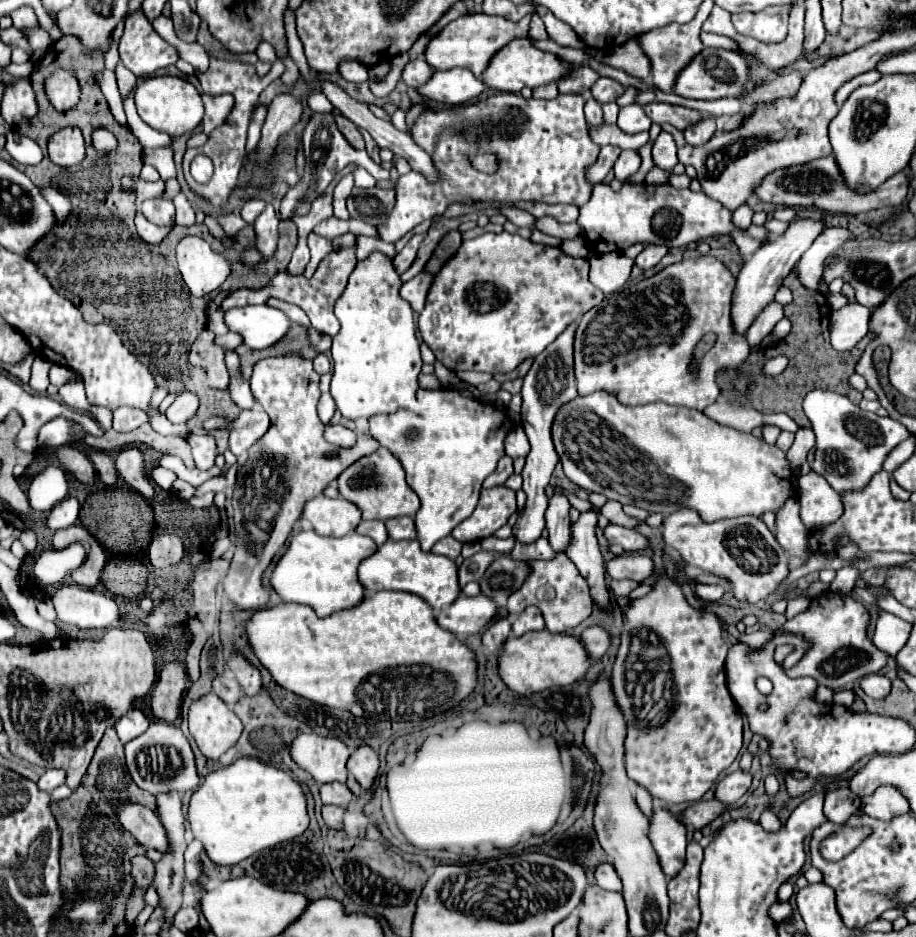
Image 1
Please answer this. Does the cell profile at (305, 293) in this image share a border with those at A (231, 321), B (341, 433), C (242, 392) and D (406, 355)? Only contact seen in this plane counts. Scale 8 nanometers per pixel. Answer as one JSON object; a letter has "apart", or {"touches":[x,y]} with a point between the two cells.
{"A":{"touches":[244,305]},"B":"apart","C":"apart","D":{"touches":[338,298]}}

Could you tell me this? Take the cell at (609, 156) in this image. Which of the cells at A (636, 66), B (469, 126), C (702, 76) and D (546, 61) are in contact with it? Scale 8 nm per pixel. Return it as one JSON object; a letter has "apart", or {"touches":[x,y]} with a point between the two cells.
{"A":"apart","B":{"touches":[592,166]},"C":"apart","D":"apart"}

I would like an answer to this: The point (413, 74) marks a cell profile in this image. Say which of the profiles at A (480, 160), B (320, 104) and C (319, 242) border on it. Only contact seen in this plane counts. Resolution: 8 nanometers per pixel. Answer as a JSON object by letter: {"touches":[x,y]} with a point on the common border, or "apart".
{"A":"apart","B":"apart","C":"apart"}

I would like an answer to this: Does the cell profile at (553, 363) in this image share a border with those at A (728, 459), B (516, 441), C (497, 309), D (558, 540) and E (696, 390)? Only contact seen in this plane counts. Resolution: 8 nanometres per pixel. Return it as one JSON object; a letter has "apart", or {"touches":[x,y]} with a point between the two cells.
{"A":{"touches":[552,426]},"B":{"touches":[528,440]},"C":{"touches":[555,339]},"D":{"touches":[545,512]},"E":{"touches":[573,360]}}

